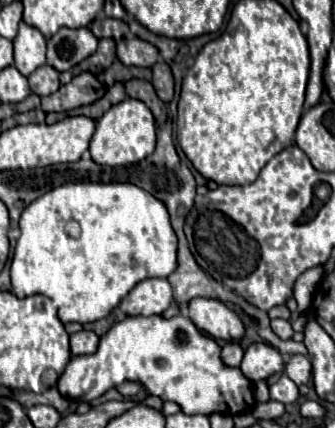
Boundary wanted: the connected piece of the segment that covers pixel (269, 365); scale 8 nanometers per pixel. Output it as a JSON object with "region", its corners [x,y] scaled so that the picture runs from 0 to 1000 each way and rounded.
{"region":[[[755,801],[737,811],[719,867],[743,890],[767,895],[779,886],[833,871],[839,862],[845,862],[845,834],[821,811],[797,801]]]}

